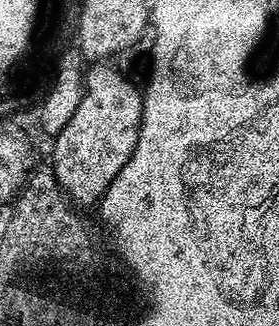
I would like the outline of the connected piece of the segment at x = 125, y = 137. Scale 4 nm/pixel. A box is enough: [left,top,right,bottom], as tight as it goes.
[53,63,143,206]

